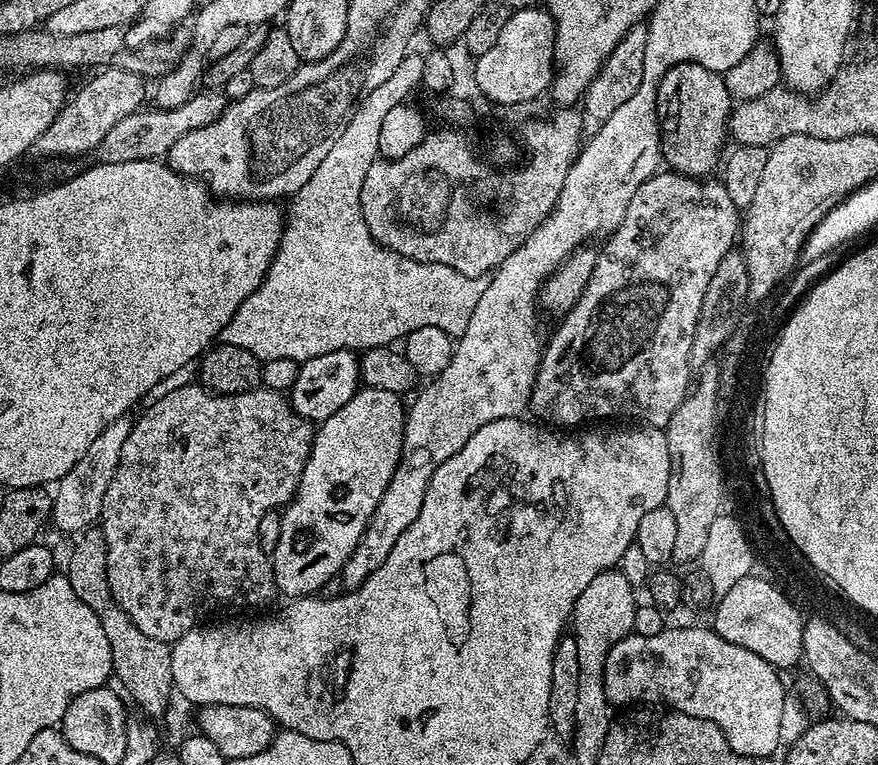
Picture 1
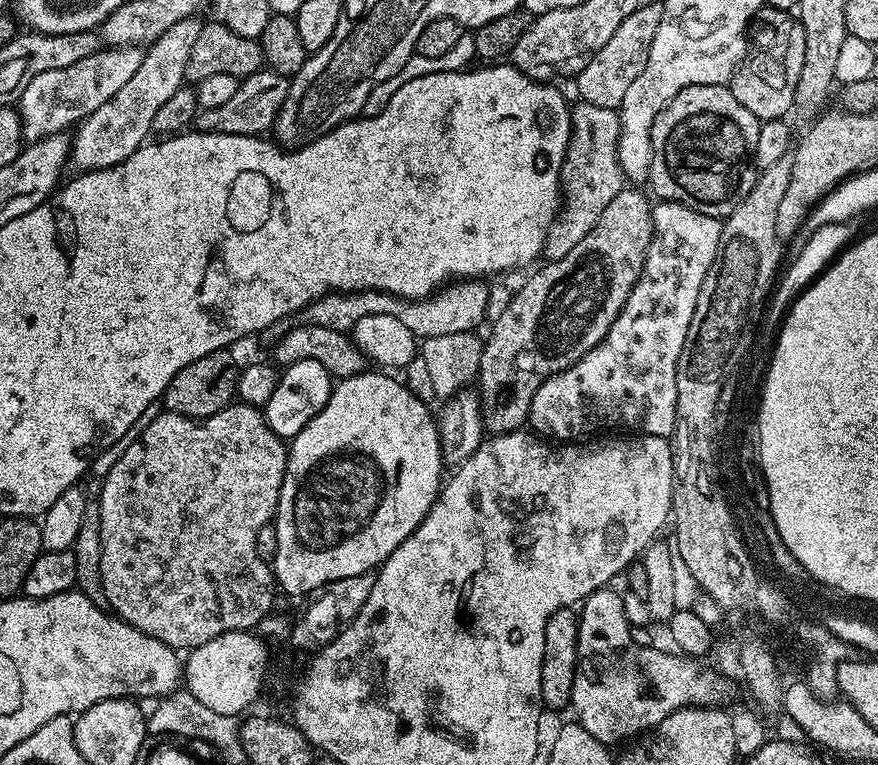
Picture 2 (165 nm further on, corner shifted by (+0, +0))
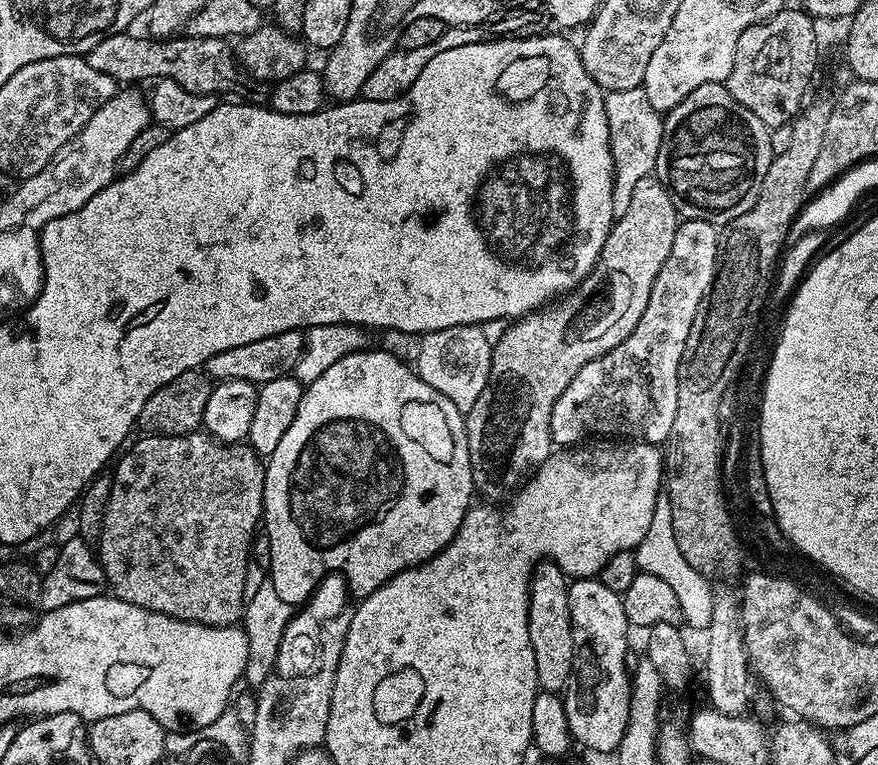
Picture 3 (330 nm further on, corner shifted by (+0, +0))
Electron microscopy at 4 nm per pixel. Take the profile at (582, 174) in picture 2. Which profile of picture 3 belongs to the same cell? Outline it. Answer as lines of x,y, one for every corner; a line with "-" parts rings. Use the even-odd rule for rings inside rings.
643,87
609,92
604,97
604,105
612,139
614,217
618,218
626,214
627,208
630,207
630,198
634,198
638,181
655,173
658,150
662,146
664,116
656,112
654,106
650,106
650,98
646,98

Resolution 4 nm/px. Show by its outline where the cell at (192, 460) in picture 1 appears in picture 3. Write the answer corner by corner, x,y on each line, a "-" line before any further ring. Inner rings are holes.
197,430
191,432
189,436
141,435
135,441
133,448
125,451
115,464
116,472
111,473
110,502
106,506
106,518
102,522
102,534
98,541
100,565
111,595
117,596
119,600
130,602
134,606
142,606
142,610
154,610
158,614
166,614
170,618
178,618
186,622
198,622
211,628
235,625
244,614
246,589
249,587
248,560
250,564
252,542
264,515
265,461
247,442
221,444
203,431

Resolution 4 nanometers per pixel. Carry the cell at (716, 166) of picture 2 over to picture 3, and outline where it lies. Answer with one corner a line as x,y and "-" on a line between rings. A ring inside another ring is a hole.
723,83
719,84
703,84
698,86
698,90
694,90
691,94
686,94
686,98
682,98
682,102
678,102
678,106
674,106
664,116
664,133
662,134
662,146
658,150
658,162
656,163
655,176
660,179
662,186
666,186
666,190
670,194
670,198
674,202
677,213
685,220
705,220
717,226
729,224
734,218
738,218
742,214
746,214
746,210
750,210
754,206
754,202
758,202
758,190
762,190
762,178
766,178
766,170
770,170
770,162
773,154
770,150
770,129
762,122
758,122
755,114
750,114
750,110
746,110
746,106
742,106
735,98
728,93
727,87

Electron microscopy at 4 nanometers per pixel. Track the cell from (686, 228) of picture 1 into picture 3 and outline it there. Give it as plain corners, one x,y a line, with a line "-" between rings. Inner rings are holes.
681,219
674,234
674,246
670,246
670,255
666,257
666,266
662,266
662,270
658,270
658,278
654,278
650,302
646,302
646,310
642,318
638,318
638,326
630,330
630,338
614,346
614,350
586,362
586,366
574,374
574,382
570,382
570,386
562,390
558,402
554,402
554,411
550,414
553,445
576,446
589,438
631,438
657,446
667,441
674,413
678,410
678,368
682,350
686,346
686,338
690,338
694,314
698,314
698,306
714,282
719,237
715,224

